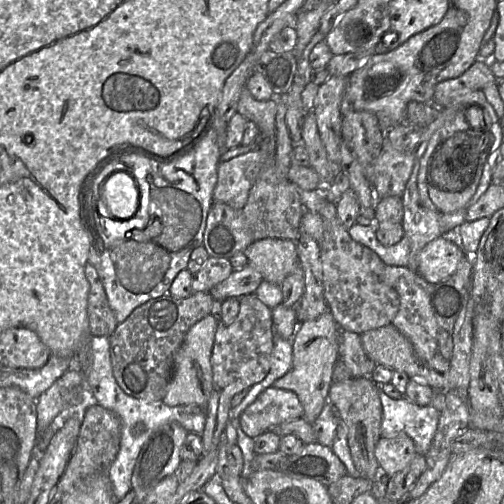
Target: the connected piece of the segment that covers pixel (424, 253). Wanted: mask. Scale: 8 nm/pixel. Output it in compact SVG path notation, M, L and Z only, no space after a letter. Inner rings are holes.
M438 236L418 253L416 272L431 284L450 277L458 268L465 251L446 236Z

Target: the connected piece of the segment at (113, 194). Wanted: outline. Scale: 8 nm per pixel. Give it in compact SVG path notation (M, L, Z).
M123 169L123 174L113 178L110 182L102 184L102 194L107 207L115 218L127 220L132 218L139 205L133 177L129 171Z

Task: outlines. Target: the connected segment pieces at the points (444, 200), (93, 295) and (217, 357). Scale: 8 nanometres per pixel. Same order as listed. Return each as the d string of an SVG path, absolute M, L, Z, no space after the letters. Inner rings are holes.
M487 146L487 149L482 155L474 180L463 191L460 192L446 192L438 189L433 184L433 179L431 176L429 176L429 180L427 178L428 192L432 202L436 206L436 209L442 214L464 211L475 194L483 174L484 165L489 161L490 158L490 146Z
M89 262L85 265L85 276L90 286L87 304L90 334L91 336L110 337L118 322L109 306L100 277L95 267Z
M248 294L236 299L240 307L235 321L226 326L218 320L215 333L211 355L213 390L205 407L206 423L201 435L203 454L220 447L220 444L226 440L225 429L229 422L233 397L261 382L271 367L271 354L274 348L272 310L256 294Z

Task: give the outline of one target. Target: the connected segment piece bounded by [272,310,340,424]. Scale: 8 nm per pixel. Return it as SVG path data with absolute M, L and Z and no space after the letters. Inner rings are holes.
M330 310L315 320L298 325L292 338L292 368L284 376L277 379L272 386L293 391L303 406L303 418L313 424L319 417L324 405L328 402L328 394L333 383L333 368L339 357L339 327Z

